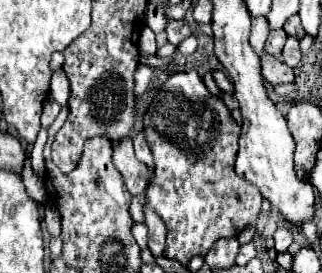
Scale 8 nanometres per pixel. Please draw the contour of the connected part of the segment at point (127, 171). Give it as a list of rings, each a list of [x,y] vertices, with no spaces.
[[[132,139],[120,141],[120,143],[114,147],[112,159],[114,159],[116,169],[122,173],[128,191],[130,191],[134,197],[140,197],[140,195],[144,193],[146,185],[150,183],[152,169],[150,169],[148,165],[144,165],[142,161],[136,159],[134,147],[132,147]]]

